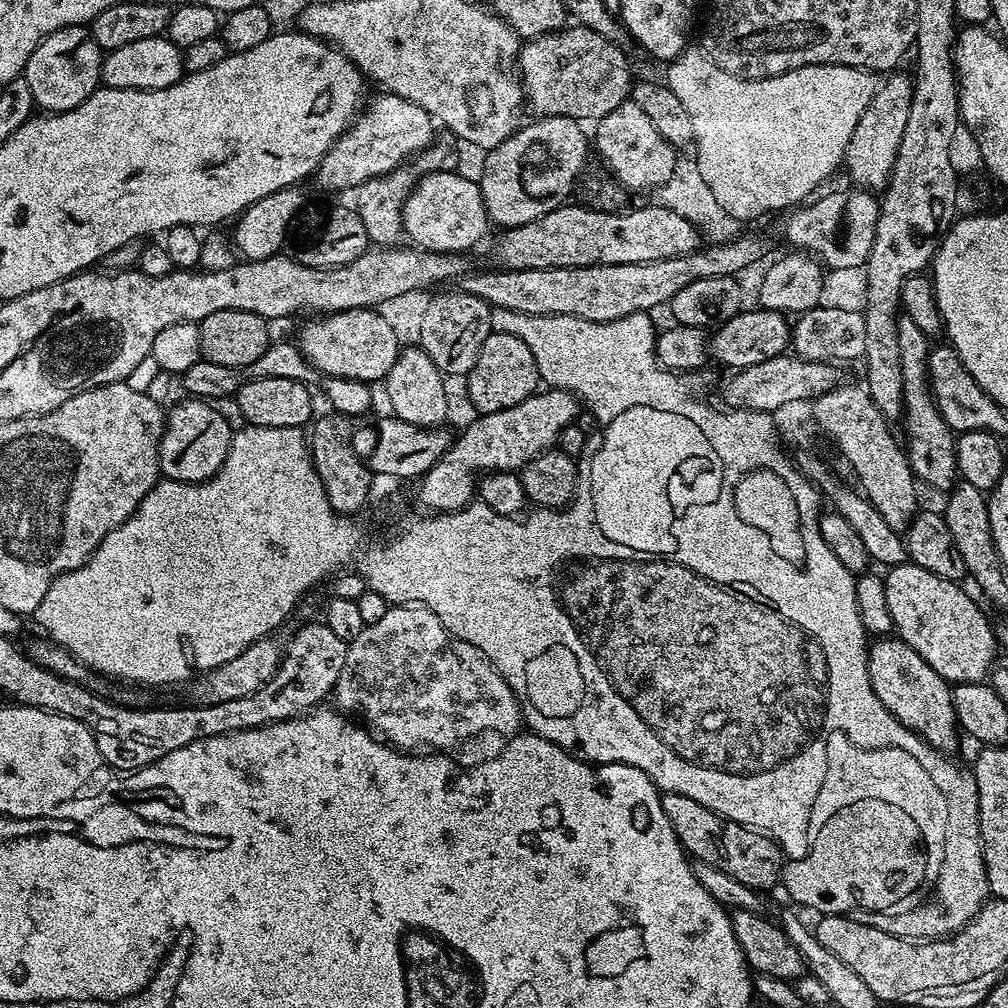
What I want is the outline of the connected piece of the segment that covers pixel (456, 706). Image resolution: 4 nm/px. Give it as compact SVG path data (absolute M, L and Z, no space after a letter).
M410 604L390 606L379 622L365 624L362 634L358 634L358 638L354 638L354 642L348 644L346 663L342 666L342 674L338 674L338 682L334 689L334 704L339 711L367 725L385 744L409 754L448 754L453 751L451 748L456 748L459 744L482 735L483 732L497 732L498 735L504 736L503 738L511 738L522 728L522 705L502 678L502 674L498 674L495 666L485 658L484 652L478 650L478 646L470 646L470 642L450 635L446 626L442 626L442 622L438 622L438 618L428 608Z

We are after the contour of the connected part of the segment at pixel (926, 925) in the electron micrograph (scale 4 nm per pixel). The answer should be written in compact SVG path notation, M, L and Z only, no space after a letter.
M966 822L966 848L964 848L964 842L960 844L954 842L954 846L958 848L942 848L940 869L936 872L936 889L925 904L920 904L917 908L905 907L903 910L883 912L854 908L850 913L852 920L862 922L862 926L874 926L874 930L886 930L903 940L917 942L950 936L953 932L965 928L980 913L990 896L982 840L976 837L974 842L970 842L968 828L970 828L970 822Z

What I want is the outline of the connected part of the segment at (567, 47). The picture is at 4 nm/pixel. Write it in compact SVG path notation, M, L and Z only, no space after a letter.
M565 26L559 32L531 37L521 47L518 57L518 79L527 107L531 111L533 108L537 117L569 116L581 122L600 120L629 99L634 77L624 56L627 56L625 49L581 26Z

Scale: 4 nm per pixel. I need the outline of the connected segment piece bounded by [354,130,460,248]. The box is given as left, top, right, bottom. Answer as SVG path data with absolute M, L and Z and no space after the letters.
M444 130L433 139L431 145L419 153L415 158L403 163L399 168L384 176L376 176L367 180L355 189L354 207L356 213L366 225L366 234L373 245L381 248L391 248L401 243L404 236L404 203L415 188L416 184L427 172L454 172L457 171L460 156L456 153L458 141L451 132Z

